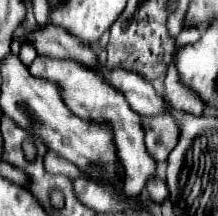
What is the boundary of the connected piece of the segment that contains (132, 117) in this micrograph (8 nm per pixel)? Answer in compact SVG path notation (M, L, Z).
M38 56L29 66L29 72L38 78L48 78L48 80L56 80L62 86L62 98L64 102L70 106L70 110L74 114L78 114L80 118L88 118L88 120L108 120L114 128L114 142L118 148L118 158L122 160L124 166L124 192L126 194L140 194L146 188L146 182L152 180L156 176L158 170L158 162L150 156L146 142L144 142L144 126L142 126L142 118L138 116L138 112L134 112L130 108L130 104L126 102L124 94L120 90L114 90L100 72L82 66L80 62L74 60L54 60L54 58L46 58L46 56Z

